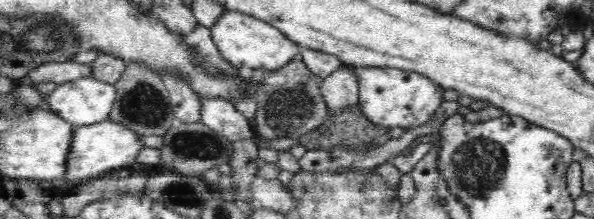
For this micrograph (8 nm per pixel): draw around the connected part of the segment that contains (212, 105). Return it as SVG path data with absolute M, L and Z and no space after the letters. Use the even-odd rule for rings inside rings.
M220 97L202 99L200 105L201 122L216 133L221 133L232 142L254 137L252 122L236 110L231 100Z

